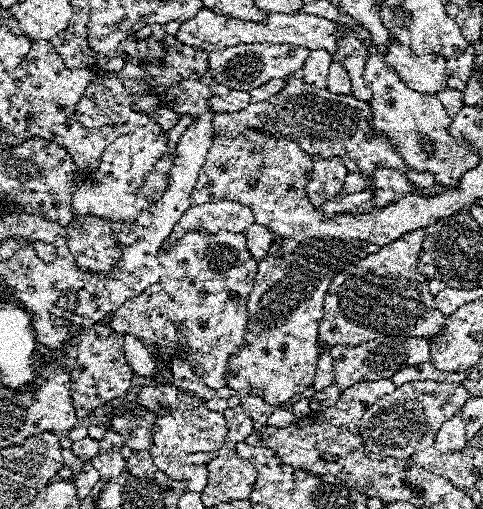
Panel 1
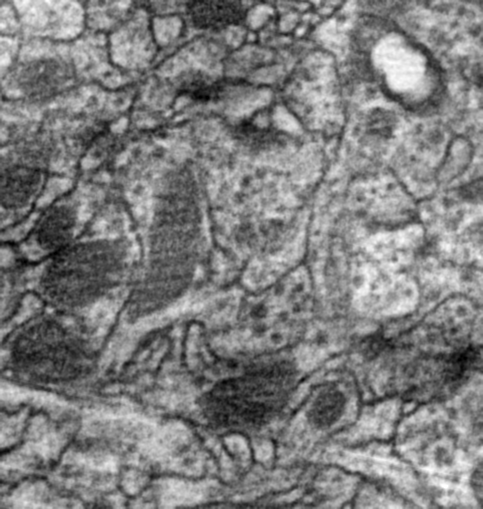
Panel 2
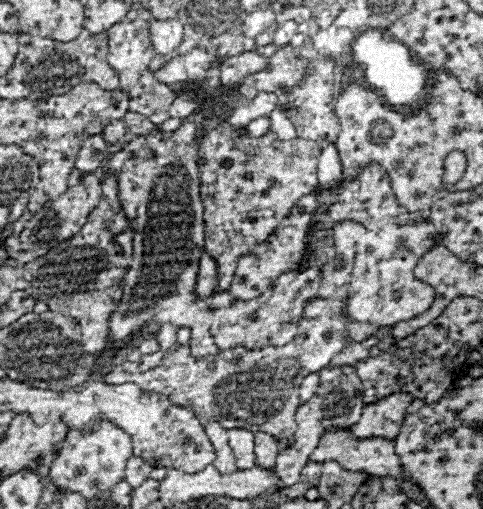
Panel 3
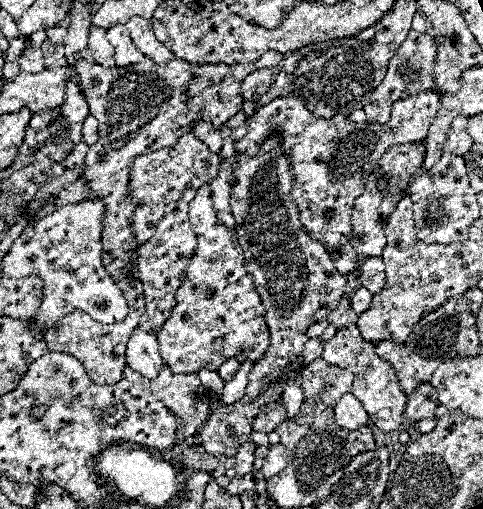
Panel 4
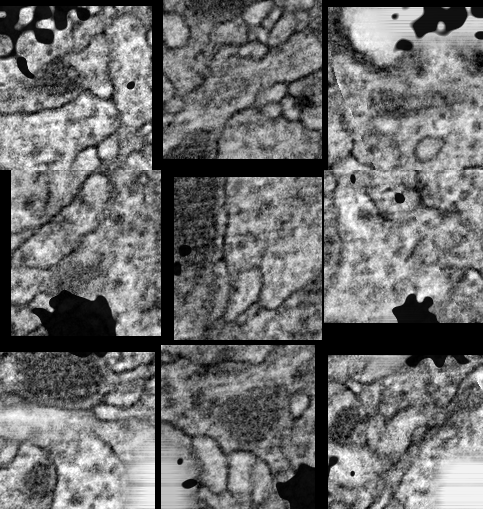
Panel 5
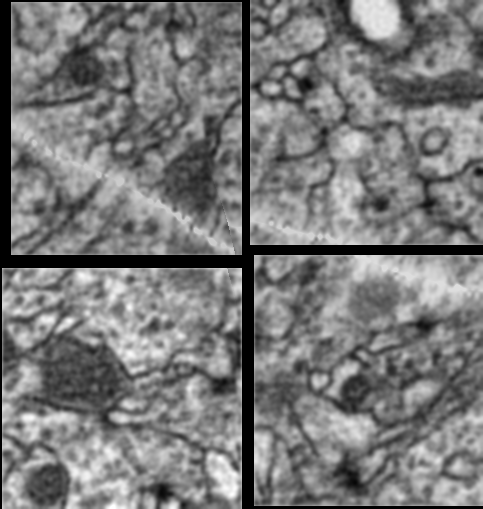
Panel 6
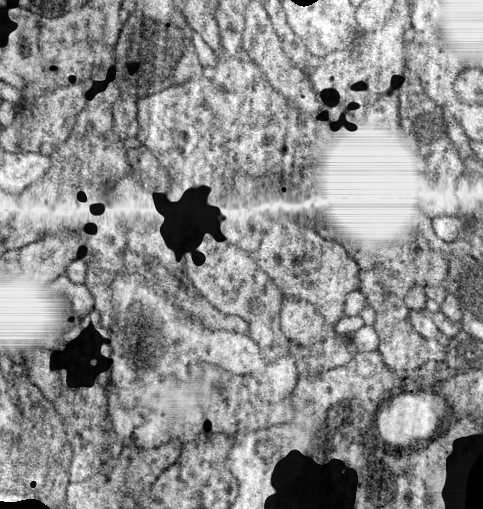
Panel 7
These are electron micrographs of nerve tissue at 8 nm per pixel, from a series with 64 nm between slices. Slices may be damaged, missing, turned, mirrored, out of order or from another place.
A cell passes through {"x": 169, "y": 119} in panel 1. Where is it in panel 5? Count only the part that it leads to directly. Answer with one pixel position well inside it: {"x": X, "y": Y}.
{"x": 339, "y": 369}

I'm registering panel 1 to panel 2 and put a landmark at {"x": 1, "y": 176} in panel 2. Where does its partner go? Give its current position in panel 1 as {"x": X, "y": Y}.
{"x": 410, "y": 429}

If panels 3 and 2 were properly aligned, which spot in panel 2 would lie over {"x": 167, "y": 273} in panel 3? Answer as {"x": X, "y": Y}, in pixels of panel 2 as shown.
{"x": 176, "y": 269}

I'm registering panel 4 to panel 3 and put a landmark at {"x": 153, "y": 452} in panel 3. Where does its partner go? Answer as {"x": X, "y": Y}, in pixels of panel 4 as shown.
{"x": 207, "y": 8}

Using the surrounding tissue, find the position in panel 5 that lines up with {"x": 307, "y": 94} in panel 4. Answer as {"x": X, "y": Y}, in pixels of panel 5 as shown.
{"x": 86, "y": 364}

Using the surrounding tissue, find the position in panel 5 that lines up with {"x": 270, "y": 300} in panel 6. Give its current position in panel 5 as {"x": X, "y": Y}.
{"x": 267, "y": 326}

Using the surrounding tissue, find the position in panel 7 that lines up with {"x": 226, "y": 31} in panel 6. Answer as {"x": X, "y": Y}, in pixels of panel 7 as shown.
{"x": 430, "y": 271}

